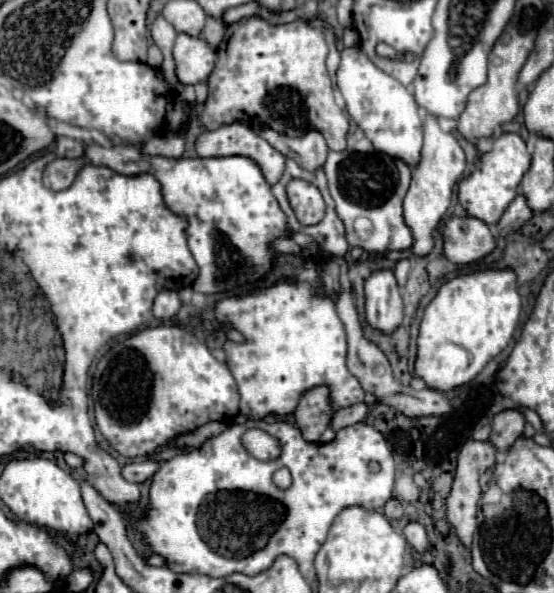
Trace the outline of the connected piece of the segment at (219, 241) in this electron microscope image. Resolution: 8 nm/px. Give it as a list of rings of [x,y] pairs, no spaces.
[[[89,146],[85,152],[85,160],[91,164],[107,166],[123,176],[139,176],[151,174],[161,184],[161,196],[165,206],[187,220],[187,244],[199,266],[199,276],[193,282],[195,292],[203,294],[223,294],[237,286],[243,286],[251,280],[257,282],[271,270],[271,242],[275,238],[285,236],[287,220],[281,212],[279,204],[271,194],[271,186],[265,180],[261,166],[247,156],[227,156],[227,158],[161,158],[161,156],[145,156],[139,152],[139,146],[119,146],[119,148],[103,148]]]

